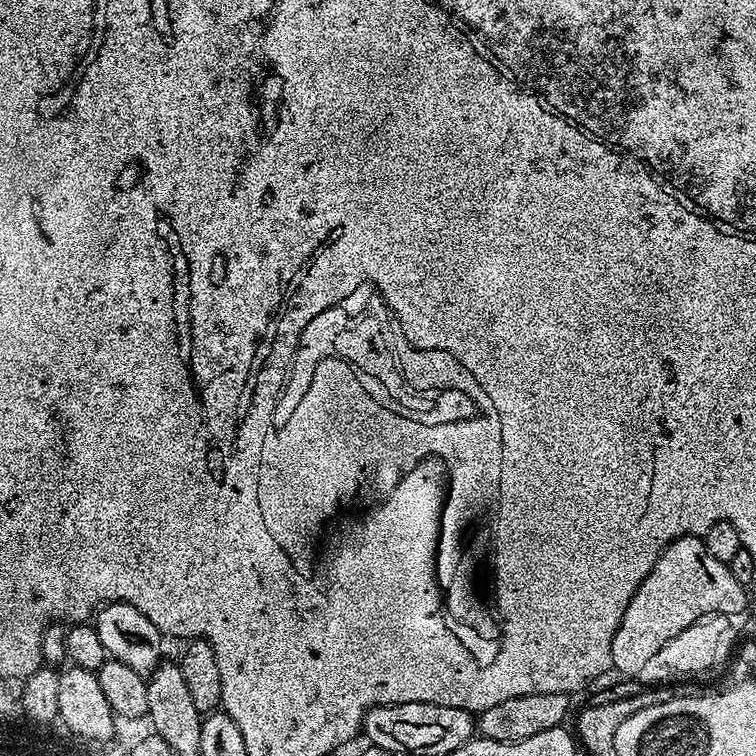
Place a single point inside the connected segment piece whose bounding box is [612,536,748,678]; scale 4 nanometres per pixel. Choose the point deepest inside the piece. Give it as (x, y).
(686, 585)

